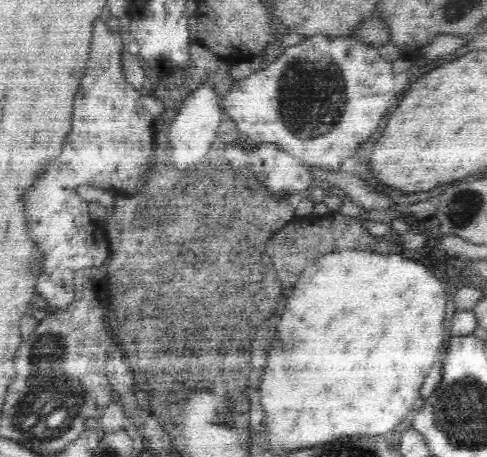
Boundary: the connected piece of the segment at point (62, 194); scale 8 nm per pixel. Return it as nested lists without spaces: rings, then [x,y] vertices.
[[[100,17],[95,20],[93,28],[90,54],[87,60],[85,74],[83,74],[83,78],[81,78],[79,90],[77,90],[77,94],[75,94],[75,100],[73,102],[73,132],[69,134],[65,148],[61,148],[61,156],[59,156],[56,160],[53,160],[51,164],[47,164],[47,172],[45,172],[45,174],[37,180],[37,184],[31,188],[31,192],[29,192],[29,194],[27,194],[27,198],[25,198],[25,206],[27,206],[27,214],[29,214],[29,232],[31,232],[33,240],[37,242],[37,246],[39,246],[39,250],[41,250],[43,266],[45,266],[45,268],[43,268],[43,274],[41,274],[41,278],[39,278],[39,282],[37,282],[37,292],[41,294],[39,297],[45,298],[45,300],[47,300],[47,304],[55,306],[57,310],[67,308],[67,306],[75,300],[75,272],[79,269],[86,269],[87,267],[101,266],[103,262],[108,259],[109,253],[111,252],[108,247],[109,243],[107,242],[104,229],[101,226],[96,226],[91,220],[88,211],[88,203],[86,200],[83,200],[79,194],[77,194],[77,188],[79,188],[81,184],[86,184],[87,186],[93,186],[104,191],[112,191],[117,195],[130,195],[135,193],[145,181],[143,178],[147,176],[145,172],[147,172],[147,168],[149,167],[147,166],[147,162],[149,162],[149,156],[153,154],[153,120],[155,120],[161,112],[165,112],[159,99],[156,99],[154,96],[149,97],[140,95],[139,91],[137,91],[133,85],[125,79],[125,75],[122,71],[122,62],[120,61],[121,52],[123,48],[126,48],[123,33],[112,33],[108,31],[105,22]]]

